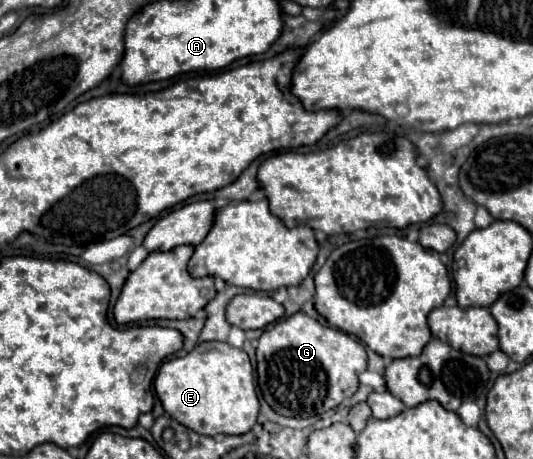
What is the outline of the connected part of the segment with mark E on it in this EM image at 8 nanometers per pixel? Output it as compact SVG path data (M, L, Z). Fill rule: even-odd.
M220 341L198 343L192 353L162 363L154 389L170 417L184 427L210 437L248 433L254 427L260 409L250 357L242 349Z

